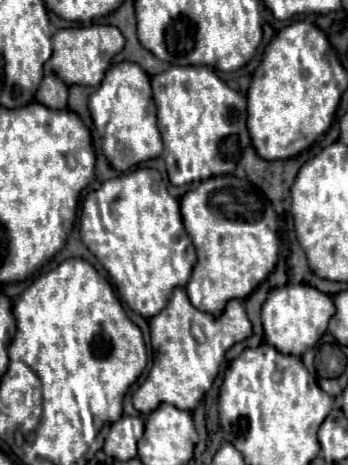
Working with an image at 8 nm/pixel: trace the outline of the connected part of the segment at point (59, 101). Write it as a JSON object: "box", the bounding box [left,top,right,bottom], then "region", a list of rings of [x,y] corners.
{"box":[36,75,68,109],"region":[[[46,75],[36,93],[36,101],[50,109],[66,109],[68,87],[58,79],[58,75]]]}

